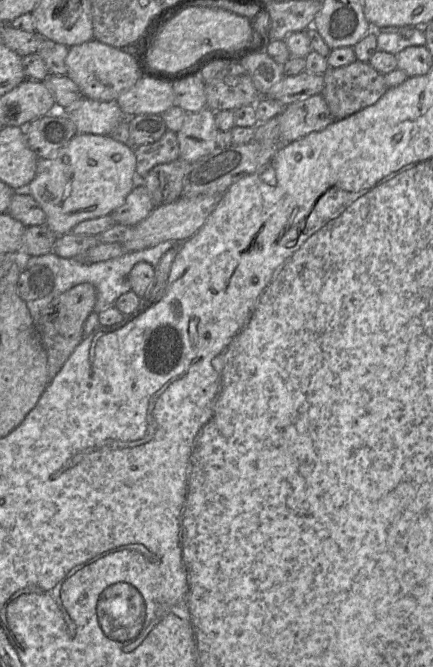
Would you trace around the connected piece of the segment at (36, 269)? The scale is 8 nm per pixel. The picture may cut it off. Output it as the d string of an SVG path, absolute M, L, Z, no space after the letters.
M35 265L30 269L22 269L17 281L17 293L25 302L48 295L54 285L54 275L50 268Z

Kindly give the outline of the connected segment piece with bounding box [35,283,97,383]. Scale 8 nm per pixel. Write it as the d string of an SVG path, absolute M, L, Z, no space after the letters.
M81 283L55 298L41 312L35 327L47 354L47 376L50 383L83 340L83 327L94 311L96 289L91 283Z

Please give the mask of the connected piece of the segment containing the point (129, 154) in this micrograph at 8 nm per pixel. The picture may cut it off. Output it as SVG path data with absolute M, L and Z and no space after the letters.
M78 133L50 158L39 158L36 175L25 192L40 204L46 214L45 224L58 237L84 220L110 215L123 205L137 182L132 146L109 135Z

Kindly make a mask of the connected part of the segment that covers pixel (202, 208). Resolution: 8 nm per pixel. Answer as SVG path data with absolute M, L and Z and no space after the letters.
M223 194L180 197L177 200L156 207L144 220L128 229L122 245L128 252L153 247L166 240L182 243L191 238L205 223L208 216L220 202Z

